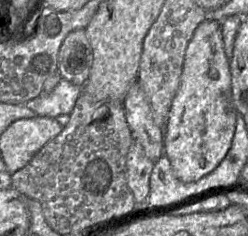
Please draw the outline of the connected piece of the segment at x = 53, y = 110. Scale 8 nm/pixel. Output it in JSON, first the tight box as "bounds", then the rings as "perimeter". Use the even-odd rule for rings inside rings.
{"bounds":[25,79,81,118],"perimeter":[[[61,79],[56,87],[48,94],[43,92],[25,105],[37,116],[57,118],[60,115],[70,115],[80,96],[81,87]]]}

